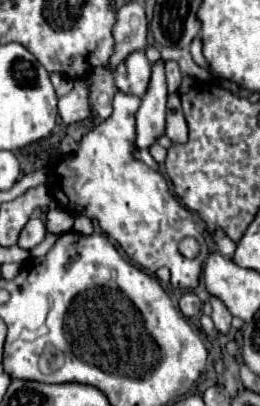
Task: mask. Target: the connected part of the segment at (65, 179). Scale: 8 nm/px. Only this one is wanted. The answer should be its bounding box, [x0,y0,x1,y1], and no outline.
[48,90,208,290]

